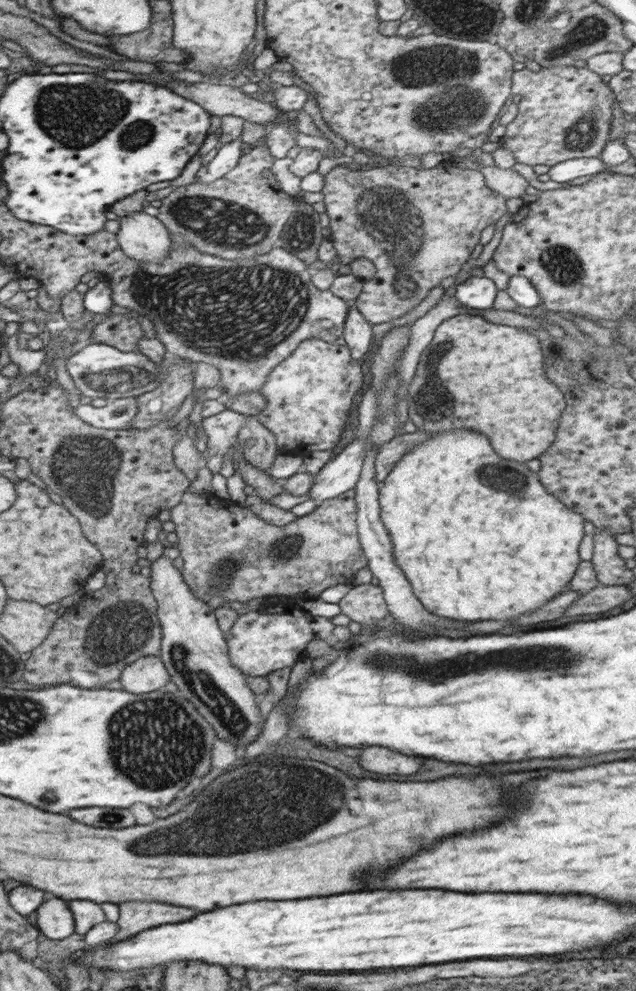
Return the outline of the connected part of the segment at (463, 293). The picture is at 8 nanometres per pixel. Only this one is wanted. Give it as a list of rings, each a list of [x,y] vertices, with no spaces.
[[[471,276],[460,282],[456,288],[455,297],[459,300],[460,305],[486,310],[492,309],[498,291],[492,279],[485,276]]]

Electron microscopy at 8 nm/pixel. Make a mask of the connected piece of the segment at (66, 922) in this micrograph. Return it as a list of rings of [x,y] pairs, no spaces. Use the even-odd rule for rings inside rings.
[[[55,897],[44,901],[39,910],[36,910],[36,926],[40,934],[50,940],[60,940],[75,932],[73,914],[66,902]]]

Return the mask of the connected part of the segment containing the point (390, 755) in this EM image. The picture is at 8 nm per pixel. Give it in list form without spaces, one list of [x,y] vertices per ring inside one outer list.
[[[368,746],[362,752],[359,763],[370,772],[378,774],[416,774],[424,768],[426,758],[420,756],[406,756],[394,752],[384,746]]]

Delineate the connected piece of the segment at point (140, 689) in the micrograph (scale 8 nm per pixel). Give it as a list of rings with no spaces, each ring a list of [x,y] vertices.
[[[146,656],[142,659],[135,660],[134,663],[130,663],[124,667],[124,674],[120,676],[123,690],[131,692],[132,694],[144,694],[163,690],[170,679],[171,676],[168,674],[166,666],[164,666],[161,658],[156,656]]]

